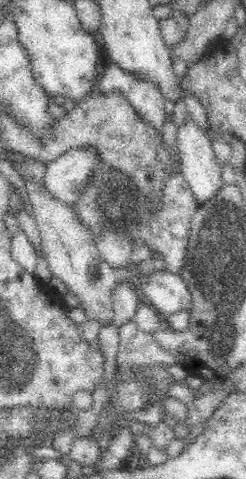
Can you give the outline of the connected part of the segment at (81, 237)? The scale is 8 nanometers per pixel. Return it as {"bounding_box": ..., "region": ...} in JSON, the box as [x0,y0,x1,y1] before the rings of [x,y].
{"bounding_box":[23,180,137,326],"region":[[[26,180],[23,195],[27,203],[33,208],[32,217],[38,224],[41,239],[41,252],[47,261],[47,267],[53,277],[57,277],[79,299],[79,307],[86,312],[88,319],[97,319],[106,326],[110,323],[113,314],[113,289],[126,279],[137,275],[133,267],[121,271],[115,269],[104,260],[96,247],[94,234],[84,224],[74,206],[65,204],[58,198],[38,188],[30,180]]]}

